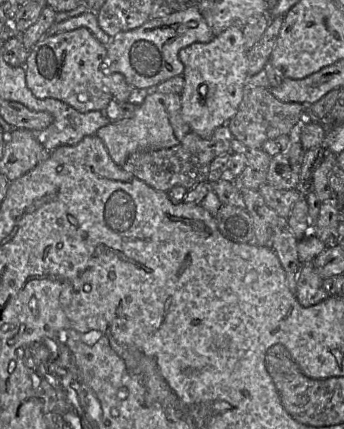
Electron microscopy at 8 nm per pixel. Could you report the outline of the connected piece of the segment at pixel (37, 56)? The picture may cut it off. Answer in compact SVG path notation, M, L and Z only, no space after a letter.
M87 28L45 36L33 46L25 62L27 87L38 99L58 99L81 113L102 111L112 100L128 102L128 98L135 88L127 83L122 74L107 73L104 70L106 56L107 46L101 44Z

